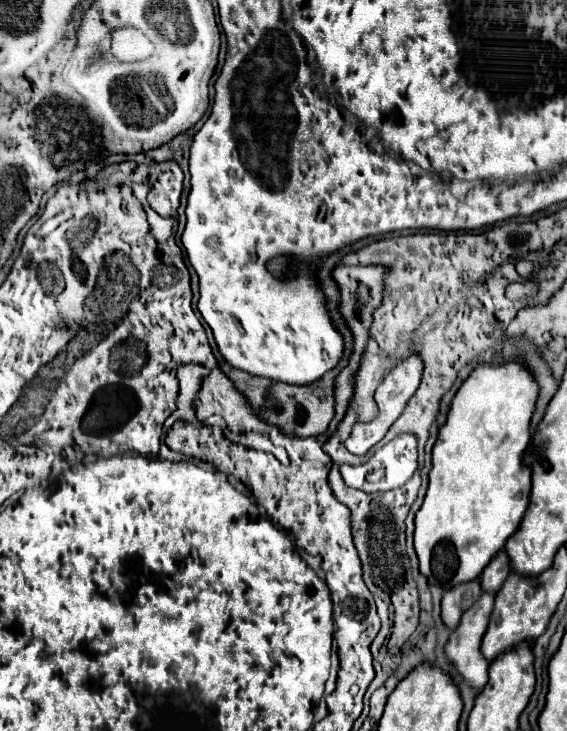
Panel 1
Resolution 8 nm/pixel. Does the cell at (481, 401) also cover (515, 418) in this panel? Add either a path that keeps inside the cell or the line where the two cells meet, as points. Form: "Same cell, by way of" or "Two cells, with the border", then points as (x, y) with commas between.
Same cell, by way of (515, 414)

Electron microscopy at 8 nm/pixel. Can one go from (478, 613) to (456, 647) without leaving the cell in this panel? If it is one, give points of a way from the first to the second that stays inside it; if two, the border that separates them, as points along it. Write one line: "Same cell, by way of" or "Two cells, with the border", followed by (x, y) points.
Same cell, by way of (470, 633)

